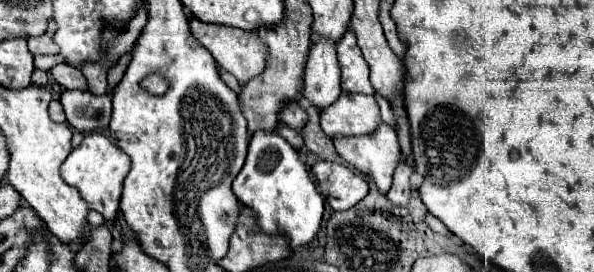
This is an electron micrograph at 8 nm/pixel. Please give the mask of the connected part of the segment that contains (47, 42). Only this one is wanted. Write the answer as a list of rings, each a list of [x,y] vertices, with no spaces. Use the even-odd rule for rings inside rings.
[[[50,23],[48,31],[40,37],[28,37],[28,47],[32,51],[32,55],[56,55],[58,53],[58,45],[54,43],[54,31],[56,31],[56,23]]]

